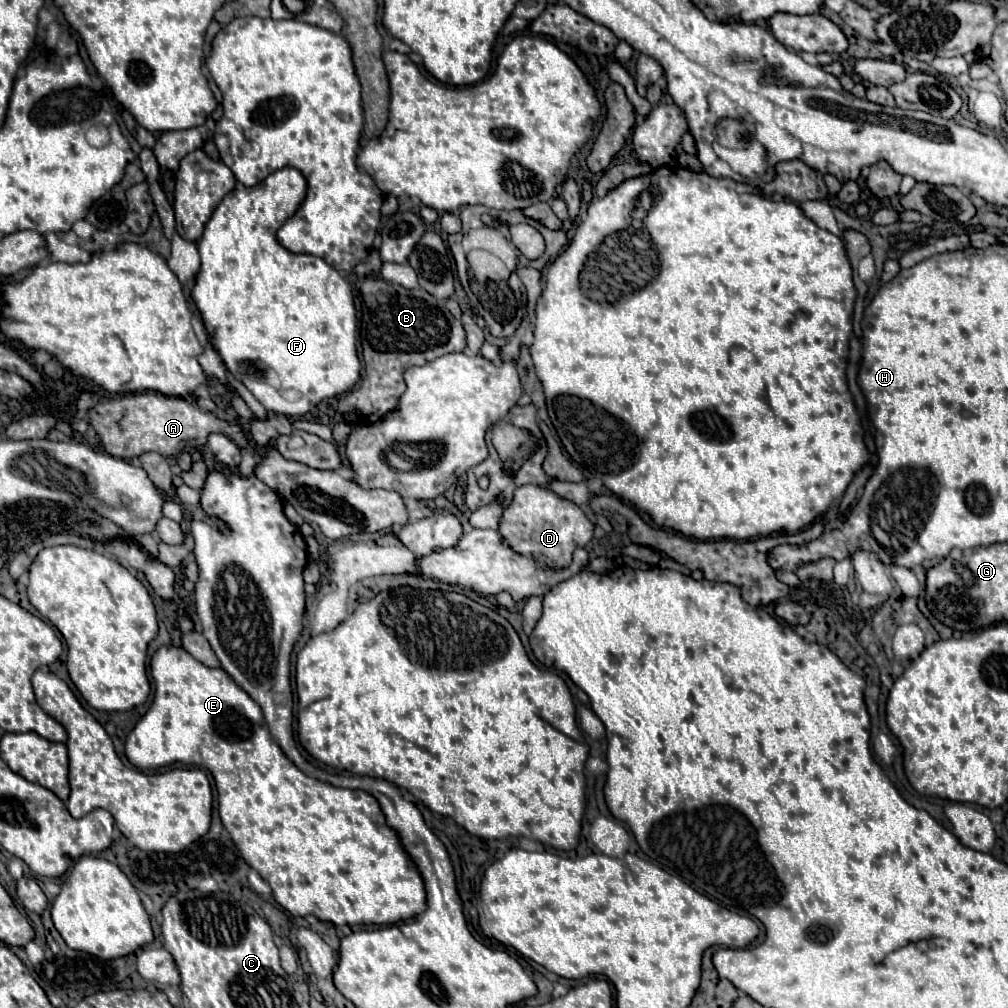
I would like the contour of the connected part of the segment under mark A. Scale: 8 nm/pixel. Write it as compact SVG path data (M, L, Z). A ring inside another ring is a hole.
M143 392L143 394L129 394L129 396L117 396L109 398L105 402L97 404L97 412L89 412L89 422L97 430L101 444L107 454L131 460L137 458L145 452L159 452L161 456L179 456L185 448L191 448L195 442L195 448L205 446L207 436L217 432L229 436L243 454L243 460L247 458L249 452L249 438L243 434L243 428L239 424L225 422L217 418L213 412L203 412L197 406L185 402L183 398L173 398L173 396L163 396L159 392ZM127 404L131 404L131 412L127 410ZM149 410L153 410L153 420Z

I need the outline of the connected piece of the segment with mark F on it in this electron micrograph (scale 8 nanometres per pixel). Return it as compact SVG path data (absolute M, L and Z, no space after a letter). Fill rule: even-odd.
M287 166L275 170L263 180L263 184L229 192L215 208L201 240L197 242L201 270L193 286L193 300L213 336L213 344L231 374L241 380L267 410L283 416L305 416L313 412L323 398L351 390L361 372L357 344L353 352L357 310L349 282L323 258L293 254L277 242L277 230L297 212L305 192L307 180L297 168ZM291 390L295 390L295 400L283 396L283 392Z

